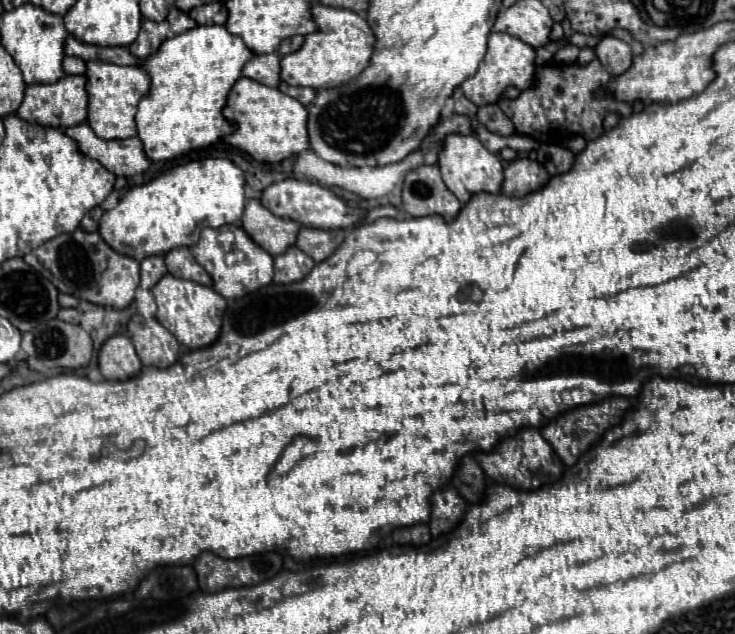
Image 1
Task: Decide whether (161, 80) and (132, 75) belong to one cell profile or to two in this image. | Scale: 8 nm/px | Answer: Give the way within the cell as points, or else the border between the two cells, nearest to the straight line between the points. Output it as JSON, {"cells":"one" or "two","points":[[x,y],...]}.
{"cells":"two","points":[[137,136],[135,117],[138,104],[140,104],[142,98],[148,95],[151,86],[150,73],[141,66]]}

